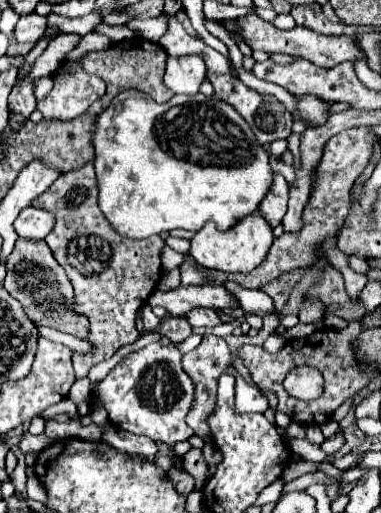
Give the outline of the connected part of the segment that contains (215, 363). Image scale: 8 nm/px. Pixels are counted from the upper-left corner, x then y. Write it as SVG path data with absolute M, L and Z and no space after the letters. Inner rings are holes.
M205 334L201 344L191 350L189 354L183 356L181 360L183 364L183 370L187 372L187 376L193 380L195 384L195 398L193 398L193 404L191 404L191 410L187 414L187 424L193 428L193 432L201 438L209 438L209 426L207 426L207 416L209 416L209 410L213 410L213 400L215 400L215 394L217 394L217 378L225 372L225 368L231 364L231 352L225 344L223 338L219 336L209 336Z

